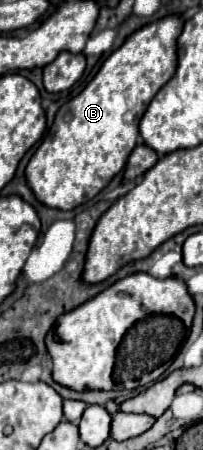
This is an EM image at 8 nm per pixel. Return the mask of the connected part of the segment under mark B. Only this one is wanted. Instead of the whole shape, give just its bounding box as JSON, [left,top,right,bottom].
[25,16,183,210]

